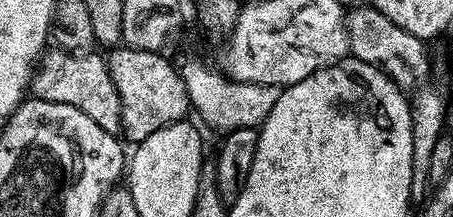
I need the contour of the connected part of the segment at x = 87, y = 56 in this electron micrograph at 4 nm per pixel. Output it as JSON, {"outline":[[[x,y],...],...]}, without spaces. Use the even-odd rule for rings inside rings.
{"outline":[[[59,49],[45,50],[36,64],[30,84],[31,98],[54,101],[58,105],[74,105],[74,109],[86,113],[94,125],[106,129],[106,133],[119,136],[122,131],[122,101],[108,68],[107,58],[97,53],[77,53]]]}

